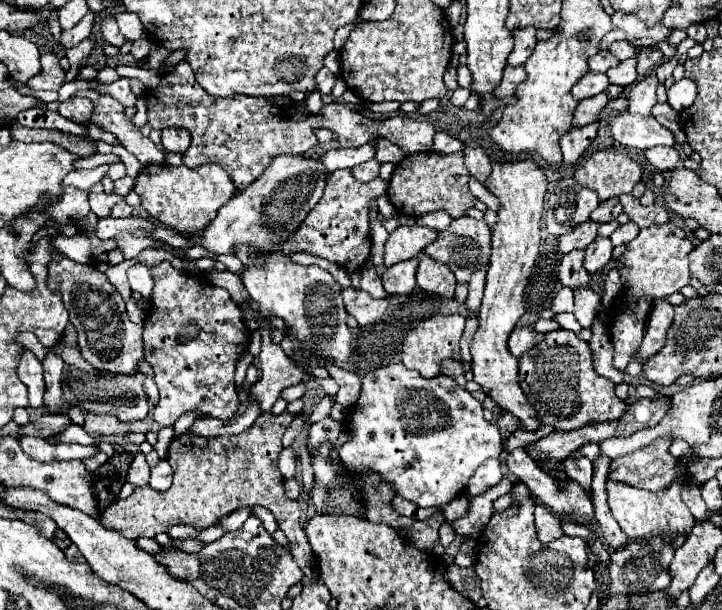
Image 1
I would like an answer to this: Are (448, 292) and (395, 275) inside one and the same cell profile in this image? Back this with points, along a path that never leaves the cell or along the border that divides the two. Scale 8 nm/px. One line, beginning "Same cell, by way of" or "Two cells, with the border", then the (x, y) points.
Two cells, with the border (417, 287), (416, 272), (419, 266), (418, 257)

